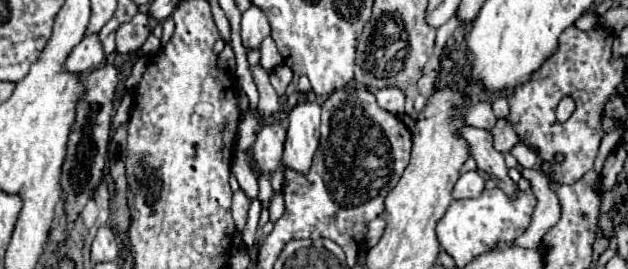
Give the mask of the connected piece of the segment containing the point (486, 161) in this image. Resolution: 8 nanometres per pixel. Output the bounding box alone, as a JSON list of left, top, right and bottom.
[458,124,518,192]

